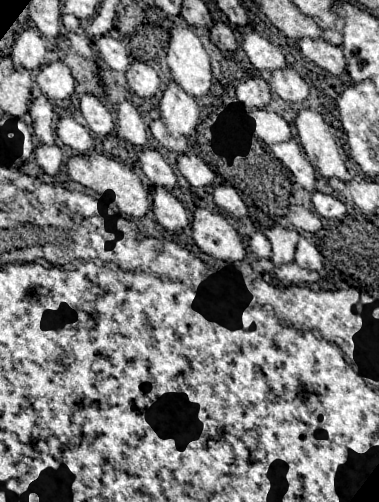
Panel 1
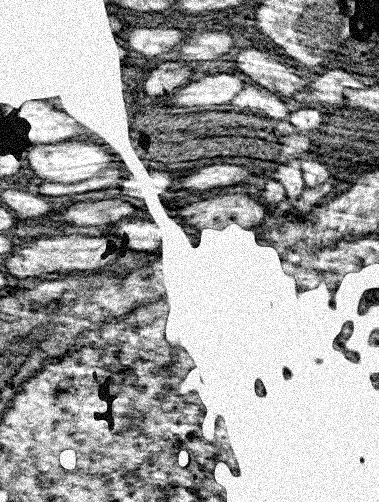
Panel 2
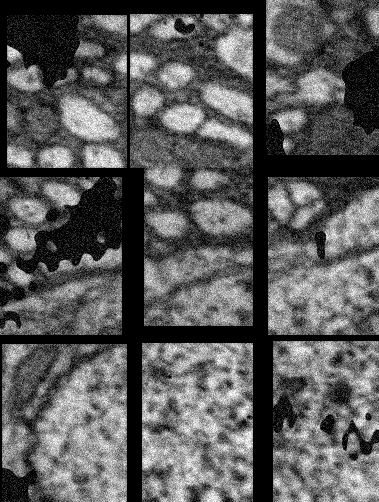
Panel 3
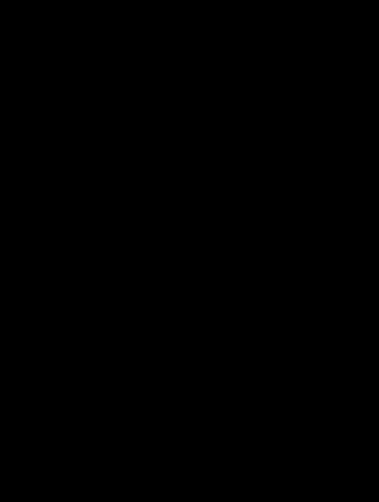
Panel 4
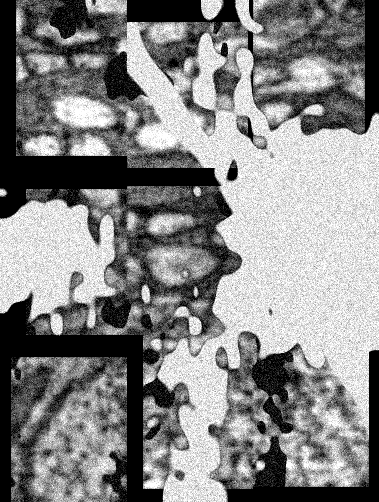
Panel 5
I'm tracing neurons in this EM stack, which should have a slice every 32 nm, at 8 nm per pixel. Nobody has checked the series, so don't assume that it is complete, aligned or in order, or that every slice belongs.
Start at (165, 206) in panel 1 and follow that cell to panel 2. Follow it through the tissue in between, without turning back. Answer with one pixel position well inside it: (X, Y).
(145, 235)

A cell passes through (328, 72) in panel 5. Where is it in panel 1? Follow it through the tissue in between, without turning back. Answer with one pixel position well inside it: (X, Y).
(368, 197)

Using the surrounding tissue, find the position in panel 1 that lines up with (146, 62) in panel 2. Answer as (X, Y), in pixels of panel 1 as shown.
(248, 68)

